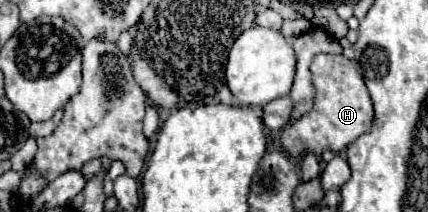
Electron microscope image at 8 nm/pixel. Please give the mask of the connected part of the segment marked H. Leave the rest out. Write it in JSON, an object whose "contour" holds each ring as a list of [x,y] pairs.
{"contour":[[[316,55],[310,69],[312,81],[316,85],[314,107],[296,123],[288,125],[282,133],[282,145],[292,157],[304,151],[322,155],[326,149],[338,153],[346,149],[350,141],[356,141],[362,133],[368,133],[374,121],[374,105],[354,61],[342,55]]]}

